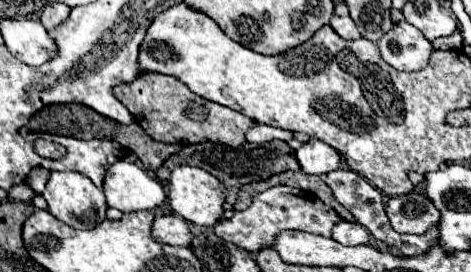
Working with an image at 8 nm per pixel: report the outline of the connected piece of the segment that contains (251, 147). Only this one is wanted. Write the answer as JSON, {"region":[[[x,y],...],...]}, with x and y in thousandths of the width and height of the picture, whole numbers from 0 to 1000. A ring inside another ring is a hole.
{"region":[[[571,518],[558,533],[541,533],[541,526],[520,526],[507,548],[469,533],[469,526],[423,526],[423,533],[389,533],[389,548],[367,577],[367,599],[376,607],[414,607],[427,621],[439,621],[444,636],[452,636],[478,688],[482,688],[482,739],[495,746],[503,732],[503,710],[512,695],[512,680],[520,673],[541,673],[541,665],[558,665],[571,658],[588,636],[601,629],[639,629],[635,592],[626,577],[626,555],[605,526],[605,518]]]}

